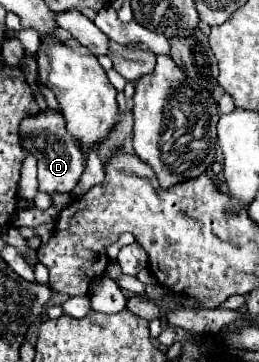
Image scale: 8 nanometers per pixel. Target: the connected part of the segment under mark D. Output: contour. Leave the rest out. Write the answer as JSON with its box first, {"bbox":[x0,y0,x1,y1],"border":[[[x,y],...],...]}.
{"bbox":[20,111,86,193],"border":[[[42,111],[34,117],[26,117],[20,123],[20,135],[22,135],[22,145],[24,149],[34,155],[38,159],[37,163],[37,179],[38,189],[44,193],[70,193],[82,171],[84,171],[84,161],[86,155],[80,151],[78,143],[72,139],[72,135],[66,131],[66,121],[62,117],[62,113],[56,111]]]}

